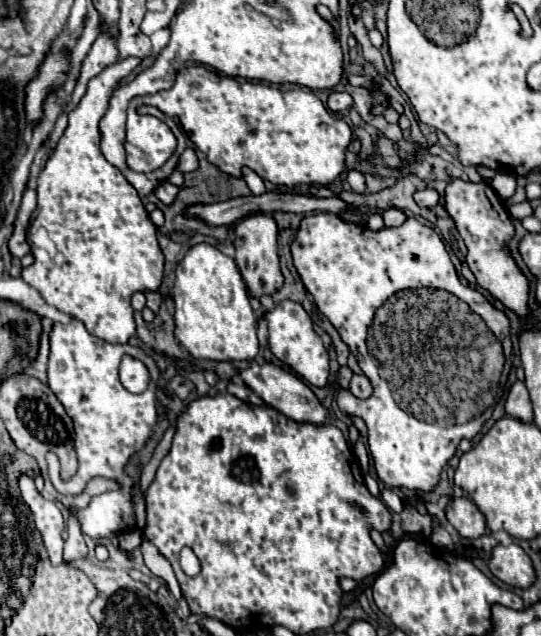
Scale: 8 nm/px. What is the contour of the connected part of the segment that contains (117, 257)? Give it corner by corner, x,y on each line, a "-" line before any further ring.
134,57
106,67
98,77
90,79
86,95
70,113
70,123
64,135
60,137
52,157
46,161
44,171
38,175
38,207
32,213
32,225
44,227
48,231
50,241
56,245
56,257
36,257
30,267
22,269
22,281
34,287
48,305
72,315
74,319
80,319
92,335
114,345
128,343
128,339
134,335
134,311
130,307
132,293
160,287
164,273
164,255
158,245
156,227
148,219
150,215
146,213
134,187
114,165
104,159
100,151
98,121
106,113
112,91
132,69

